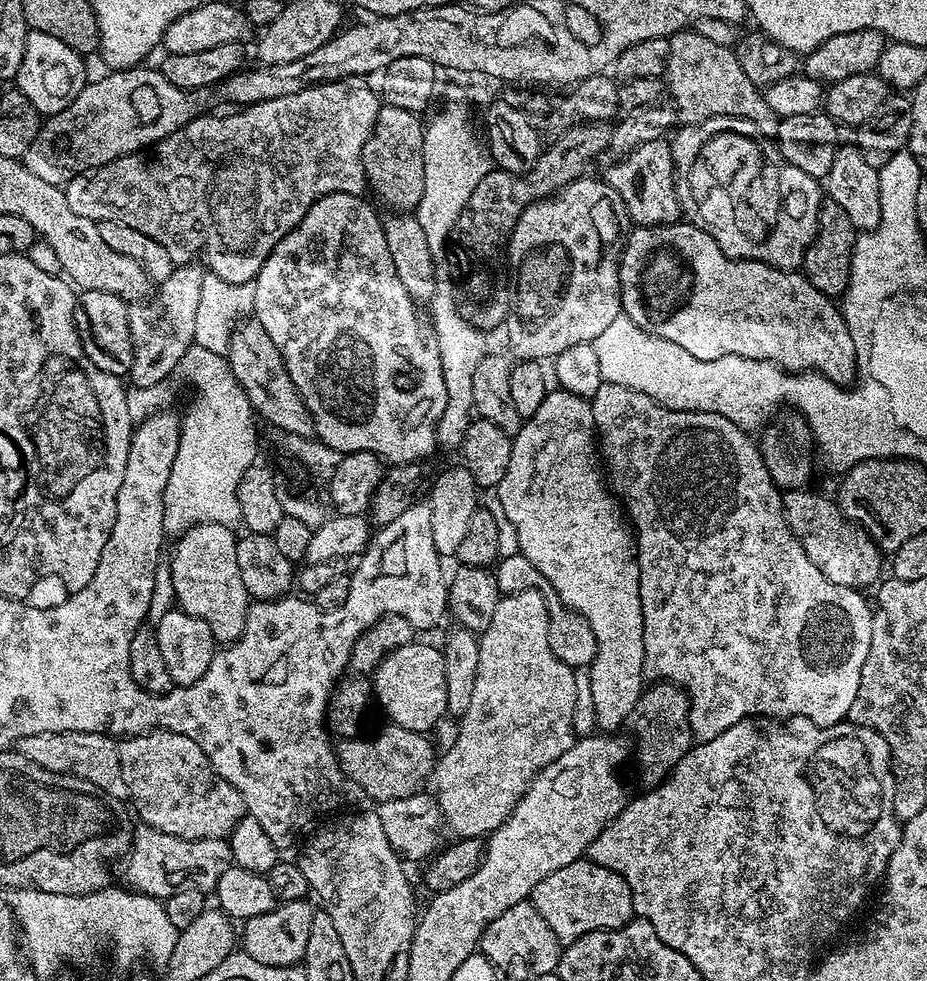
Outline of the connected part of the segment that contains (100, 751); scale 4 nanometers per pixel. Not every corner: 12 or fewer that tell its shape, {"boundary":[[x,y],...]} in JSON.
{"boundary":[[43,732],[15,751],[128,800],[120,745],[102,732]]}

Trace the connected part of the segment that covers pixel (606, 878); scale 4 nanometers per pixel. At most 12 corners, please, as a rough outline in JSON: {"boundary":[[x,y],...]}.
{"boundary":[[587,858],[530,902],[564,946],[634,916],[630,886]]}

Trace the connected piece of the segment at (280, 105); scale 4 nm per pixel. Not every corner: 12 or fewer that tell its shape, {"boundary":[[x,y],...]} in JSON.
{"boundary":[[363,76],[195,116],[63,186],[253,282],[323,196],[365,191]]}

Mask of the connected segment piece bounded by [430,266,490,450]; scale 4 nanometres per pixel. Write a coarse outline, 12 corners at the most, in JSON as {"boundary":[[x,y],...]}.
{"boundary":[[447,267],[436,269],[434,351],[446,409],[437,443],[459,449],[472,421],[474,373],[490,354],[455,305]]}

